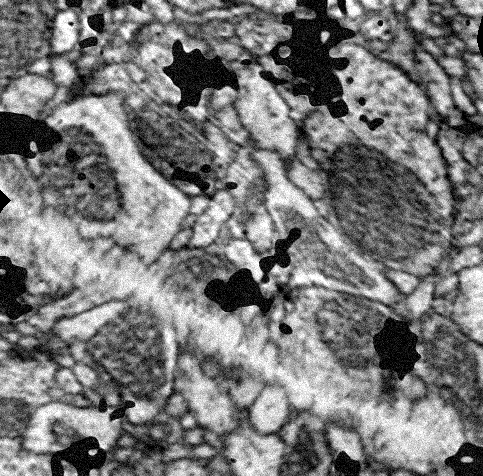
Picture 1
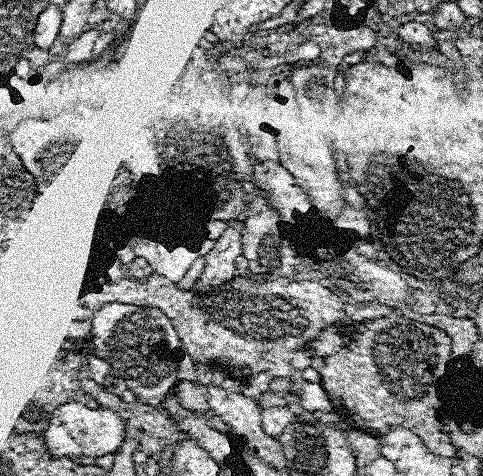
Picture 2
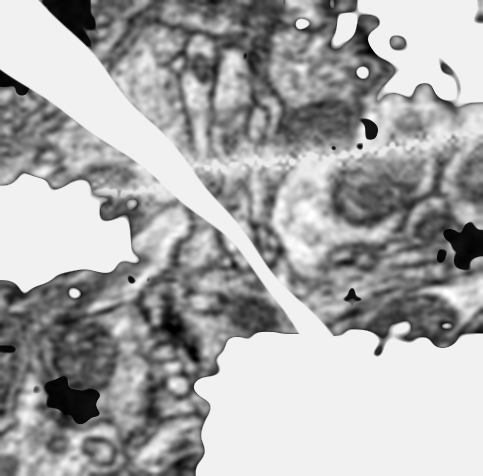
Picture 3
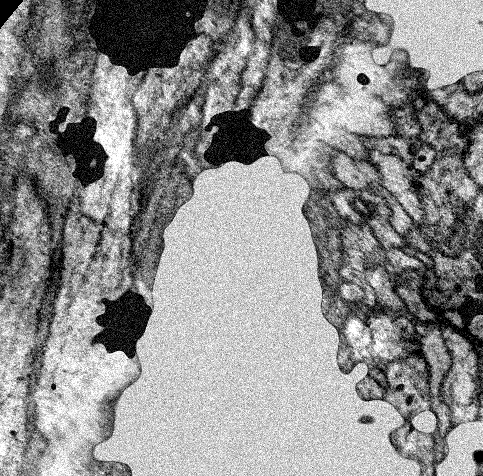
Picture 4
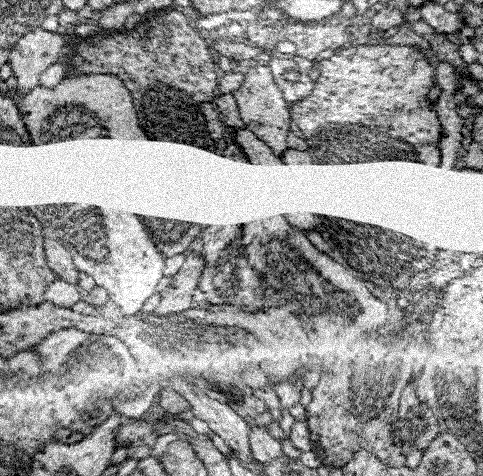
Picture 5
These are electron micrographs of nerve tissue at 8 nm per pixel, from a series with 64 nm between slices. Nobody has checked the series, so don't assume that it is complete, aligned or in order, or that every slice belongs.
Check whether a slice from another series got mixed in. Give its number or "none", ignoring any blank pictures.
4

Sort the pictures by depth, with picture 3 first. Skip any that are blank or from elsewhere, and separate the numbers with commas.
3, 1, 5, 2

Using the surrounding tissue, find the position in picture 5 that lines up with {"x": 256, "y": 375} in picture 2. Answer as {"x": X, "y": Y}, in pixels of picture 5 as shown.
{"x": 247, "y": 398}

